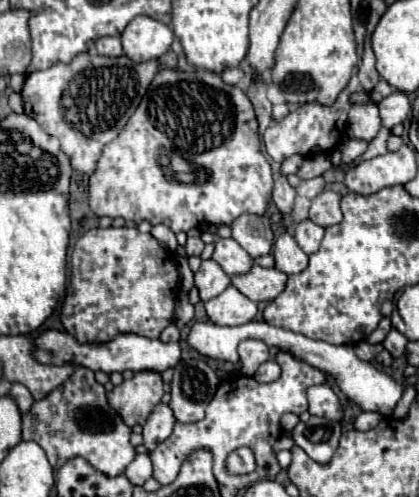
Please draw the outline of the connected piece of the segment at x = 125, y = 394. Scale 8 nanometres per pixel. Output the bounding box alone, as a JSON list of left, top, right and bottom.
[107,370,163,426]

